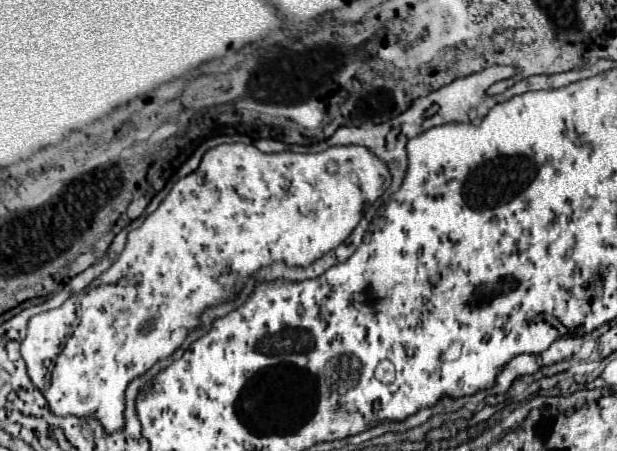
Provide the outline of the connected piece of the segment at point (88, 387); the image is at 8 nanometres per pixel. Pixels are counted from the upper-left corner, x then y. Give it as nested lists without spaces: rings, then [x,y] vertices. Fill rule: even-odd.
[[[220,144],[212,150],[208,150],[204,154],[198,170],[180,178],[174,184],[174,188],[170,190],[170,194],[156,208],[156,212],[152,212],[142,222],[142,226],[128,232],[126,248],[122,250],[118,260],[90,284],[90,286],[98,286],[98,288],[84,290],[78,296],[74,294],[60,308],[54,308],[54,310],[48,310],[48,312],[42,312],[42,314],[36,314],[30,318],[28,334],[22,342],[20,352],[22,352],[22,358],[28,366],[28,374],[30,374],[32,382],[42,390],[44,398],[50,404],[50,410],[56,416],[68,416],[68,414],[88,416],[88,414],[94,414],[108,432],[118,430],[120,426],[124,426],[124,390],[126,390],[128,382],[132,378],[144,374],[158,360],[168,358],[184,342],[186,332],[190,332],[192,328],[198,326],[198,318],[200,318],[204,308],[220,304],[224,300],[232,300],[242,290],[244,280],[252,272],[256,272],[260,266],[268,266],[274,260],[286,260],[288,266],[308,266],[316,258],[324,256],[326,252],[330,252],[332,248],[342,244],[350,236],[350,232],[356,228],[356,224],[360,222],[364,210],[370,204],[374,204],[374,200],[378,196],[384,194],[384,190],[390,186],[390,182],[392,182],[392,176],[388,174],[388,168],[384,166],[384,162],[380,162],[364,146],[332,146],[332,148],[318,152],[318,154],[298,154],[298,152],[264,154],[264,152],[256,150],[256,146],[252,146],[252,144]]]

